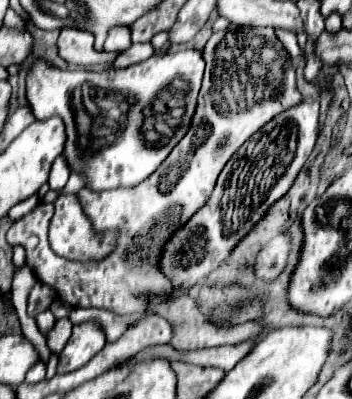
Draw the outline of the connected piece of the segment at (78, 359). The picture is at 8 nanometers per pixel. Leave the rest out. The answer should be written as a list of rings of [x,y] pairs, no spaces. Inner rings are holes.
[[[86,321],[74,325],[72,337],[66,343],[58,359],[58,373],[70,373],[86,365],[102,347],[106,345],[106,335],[100,323]]]

